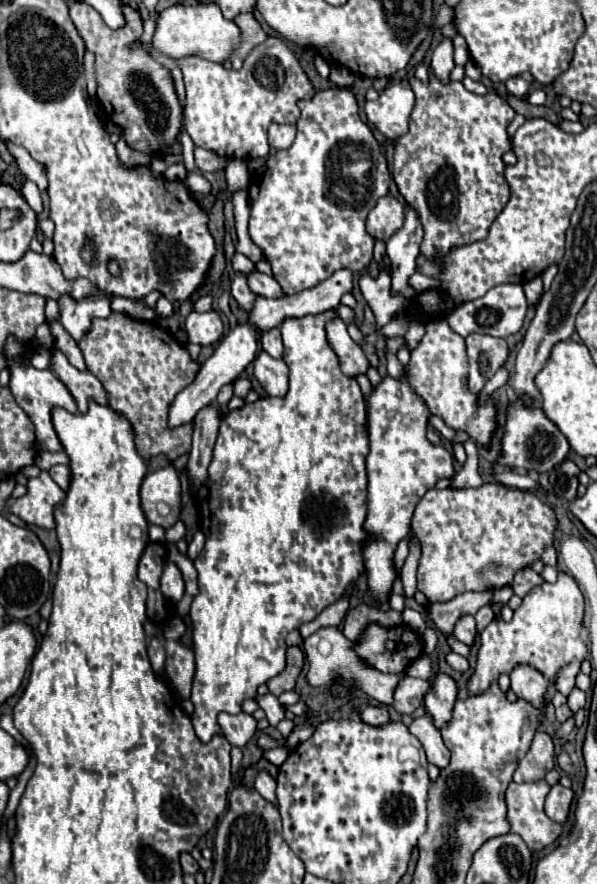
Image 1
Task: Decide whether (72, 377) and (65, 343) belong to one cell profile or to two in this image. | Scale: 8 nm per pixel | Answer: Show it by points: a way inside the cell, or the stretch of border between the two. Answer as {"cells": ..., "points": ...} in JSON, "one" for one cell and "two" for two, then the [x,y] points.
{"cells":"two","points":[[55,347],[67,357],[71,365],[74,365],[81,371],[87,370]]}

